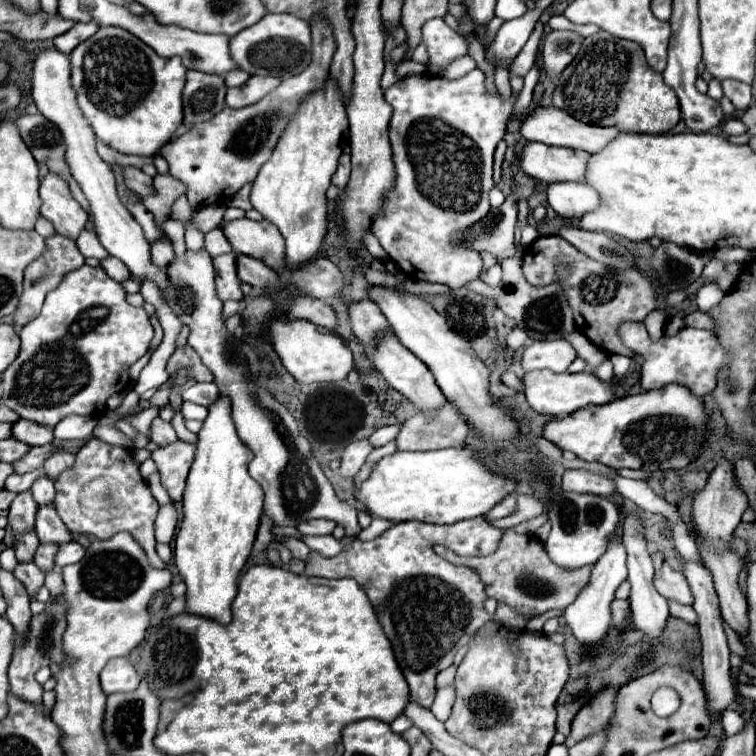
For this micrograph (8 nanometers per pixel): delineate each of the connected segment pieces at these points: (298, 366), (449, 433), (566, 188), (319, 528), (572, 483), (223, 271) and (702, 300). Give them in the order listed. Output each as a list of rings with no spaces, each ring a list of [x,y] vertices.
[[[277,319],[271,323],[271,341],[275,351],[281,357],[285,369],[299,383],[335,383],[347,379],[353,369],[351,349],[343,343],[343,339],[327,329],[321,329],[309,321],[301,319]]]
[[[445,401],[435,415],[417,413],[407,419],[395,439],[397,451],[433,451],[445,447],[461,447],[469,433],[469,423],[453,407],[451,401]]]
[[[557,183],[549,185],[547,201],[559,217],[573,219],[595,211],[601,203],[601,197],[587,183]]]
[[[313,519],[313,521],[305,521],[297,527],[297,531],[301,535],[309,535],[309,533],[323,533],[323,535],[331,535],[333,529],[335,529],[335,521],[329,521],[329,519]]]
[[[583,469],[565,471],[561,489],[567,493],[591,493],[591,495],[605,495],[605,497],[609,497],[615,491],[613,483],[607,477],[601,477]]]
[[[227,253],[221,257],[215,257],[215,289],[217,289],[217,297],[221,301],[241,301],[243,293],[239,287],[239,279],[237,279],[237,271],[233,269],[233,261],[235,261],[235,253]]]
[[[709,283],[709,285],[703,285],[703,287],[697,291],[697,297],[695,297],[695,299],[697,299],[699,309],[701,309],[701,311],[707,311],[709,307],[717,305],[723,295],[725,295],[725,293],[723,293],[717,285]]]

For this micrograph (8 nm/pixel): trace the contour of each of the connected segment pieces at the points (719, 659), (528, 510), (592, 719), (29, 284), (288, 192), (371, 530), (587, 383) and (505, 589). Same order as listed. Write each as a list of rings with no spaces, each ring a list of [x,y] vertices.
[[[683,561],[683,573],[693,589],[693,595],[695,595],[695,611],[699,615],[699,631],[701,631],[701,641],[703,641],[703,653],[701,653],[701,659],[703,659],[703,683],[705,683],[705,693],[707,693],[707,705],[709,705],[709,713],[711,717],[715,719],[735,697],[737,697],[737,691],[735,691],[735,683],[731,681],[731,675],[729,675],[729,645],[727,645],[727,637],[723,633],[723,625],[721,625],[721,613],[719,613],[719,597],[715,593],[715,587],[713,587],[713,577],[709,573],[709,569],[697,565],[697,563],[689,563],[689,561]]]
[[[519,495],[517,497],[517,513],[513,517],[505,517],[498,520],[489,521],[489,525],[493,525],[498,528],[510,528],[525,521],[525,519],[531,519],[539,513],[545,511],[545,501],[535,497],[535,495]]]
[[[601,689],[601,693],[597,693],[597,697],[593,697],[591,705],[587,705],[585,709],[581,709],[581,713],[577,713],[577,717],[573,719],[573,725],[571,725],[571,733],[563,743],[565,747],[573,747],[575,743],[605,729],[605,725],[609,723],[609,717],[613,715],[615,693],[617,693],[617,689]]]
[[[55,233],[55,237],[45,239],[45,245],[47,245],[47,249],[45,249],[33,263],[29,263],[29,267],[25,269],[23,295],[21,295],[19,307],[17,307],[15,315],[13,315],[17,329],[19,329],[21,325],[33,321],[33,317],[37,317],[37,313],[41,311],[41,305],[43,305],[43,301],[45,301],[45,295],[47,295],[49,291],[53,291],[69,271],[79,269],[79,265],[85,263],[85,257],[83,257],[81,251],[77,249],[75,241],[69,239],[69,237],[63,237],[63,235],[57,235],[57,233]]]
[[[329,79],[323,89],[311,93],[297,111],[297,117],[285,127],[271,159],[261,167],[251,187],[251,203],[273,223],[285,239],[285,265],[295,269],[311,261],[327,235],[327,189],[337,171],[339,155],[347,143],[347,111],[337,93],[337,83]]]
[[[375,517],[373,523],[371,523],[367,529],[363,529],[357,537],[359,537],[359,539],[375,539],[379,533],[383,533],[385,529],[391,529],[393,525],[397,525],[397,523],[395,523],[395,521],[387,521],[387,519]]]
[[[531,371],[523,377],[525,397],[533,411],[541,415],[557,415],[565,417],[587,405],[605,405],[617,399],[611,381],[603,381],[593,373],[553,373],[553,371]]]
[[[507,529],[499,541],[497,551],[485,557],[461,557],[443,545],[435,545],[433,549],[453,565],[471,567],[481,577],[489,597],[495,597],[497,603],[507,603],[521,613],[545,613],[549,609],[561,609],[561,605],[571,605],[591,577],[591,567],[575,569],[573,573],[557,569],[557,565],[549,561],[543,543],[537,541],[537,537],[519,535],[513,529]]]

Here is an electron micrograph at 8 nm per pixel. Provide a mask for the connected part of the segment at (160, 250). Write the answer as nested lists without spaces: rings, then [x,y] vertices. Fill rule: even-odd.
[[[161,233],[161,239],[151,243],[151,259],[157,267],[165,269],[165,265],[169,265],[169,261],[173,261],[173,245],[169,241],[169,237],[165,233]]]

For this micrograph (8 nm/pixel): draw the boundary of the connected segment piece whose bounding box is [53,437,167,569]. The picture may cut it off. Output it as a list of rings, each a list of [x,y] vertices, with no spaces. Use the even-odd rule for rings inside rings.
[[[91,437],[75,455],[73,467],[65,469],[55,479],[57,495],[53,505],[71,533],[85,533],[103,541],[119,531],[127,531],[143,547],[149,565],[153,565],[153,569],[165,569],[167,565],[155,551],[155,517],[159,503],[145,483],[139,473],[139,461],[133,457],[131,449]]]

